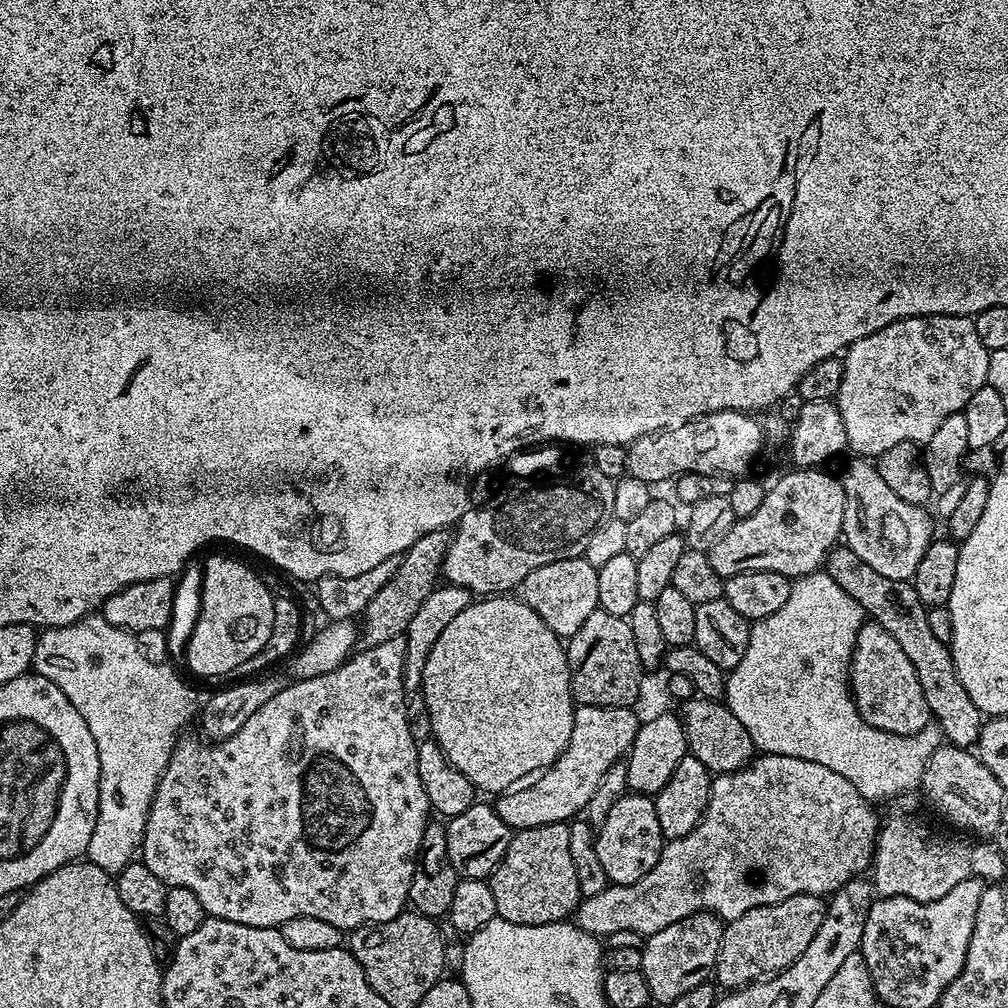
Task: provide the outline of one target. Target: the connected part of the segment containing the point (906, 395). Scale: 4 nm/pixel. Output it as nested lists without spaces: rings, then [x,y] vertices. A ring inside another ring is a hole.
[[[907,316],[866,338],[858,338],[858,342],[843,353],[842,386],[838,386],[834,401],[842,414],[848,448],[860,458],[878,458],[890,450],[890,446],[898,446],[898,442],[927,444],[934,430],[938,430],[950,414],[963,412],[974,390],[988,383],[988,355],[971,316]]]

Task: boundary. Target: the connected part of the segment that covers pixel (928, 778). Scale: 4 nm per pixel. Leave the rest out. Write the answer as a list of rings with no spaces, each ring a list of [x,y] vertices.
[[[944,742],[930,754],[930,762],[926,762],[922,793],[941,812],[948,816],[952,824],[965,828],[965,833],[977,832],[977,837],[984,838],[995,833],[1002,810],[1006,805],[1006,789],[998,786],[998,778],[986,770],[975,751],[967,748],[955,748],[953,744]]]

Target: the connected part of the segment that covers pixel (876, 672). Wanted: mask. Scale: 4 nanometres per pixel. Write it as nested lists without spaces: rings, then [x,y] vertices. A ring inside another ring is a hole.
[[[865,622],[860,627],[860,636],[848,666],[848,683],[852,700],[865,724],[890,734],[909,736],[918,734],[930,722],[926,694],[922,694],[910,658],[906,658],[895,638],[875,622]]]

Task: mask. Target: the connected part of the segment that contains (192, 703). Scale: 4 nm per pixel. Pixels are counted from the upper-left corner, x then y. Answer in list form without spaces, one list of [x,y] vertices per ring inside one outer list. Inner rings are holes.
[[[93,614],[91,616],[83,616],[78,622],[74,622],[70,626],[58,626],[57,628],[43,629],[36,637],[36,649],[34,650],[34,658],[32,659],[32,668],[35,675],[50,678],[50,682],[54,682],[54,686],[58,686],[58,690],[62,690],[62,694],[66,694],[66,698],[70,698],[70,706],[74,706],[74,710],[78,710],[78,714],[82,714],[82,718],[86,718],[86,726],[90,726],[90,734],[94,734],[94,742],[98,746],[98,762],[100,763],[100,797],[98,798],[98,818],[94,822],[94,834],[90,834],[90,846],[86,853],[87,863],[94,866],[102,866],[102,870],[110,873],[118,873],[124,869],[127,864],[133,863],[135,854],[141,847],[146,822],[148,821],[148,811],[152,805],[152,799],[156,793],[156,787],[160,781],[160,775],[166,770],[168,760],[172,757],[172,751],[176,748],[178,737],[181,735],[180,727],[187,722],[188,719],[195,717],[198,712],[198,700],[196,704],[196,696],[192,693],[192,688],[171,668],[171,663],[165,662],[155,664],[154,662],[146,662],[146,658],[142,658],[142,654],[138,651],[138,642],[135,635],[128,632],[125,628],[118,626],[110,626],[110,622],[106,622],[103,614]]]

